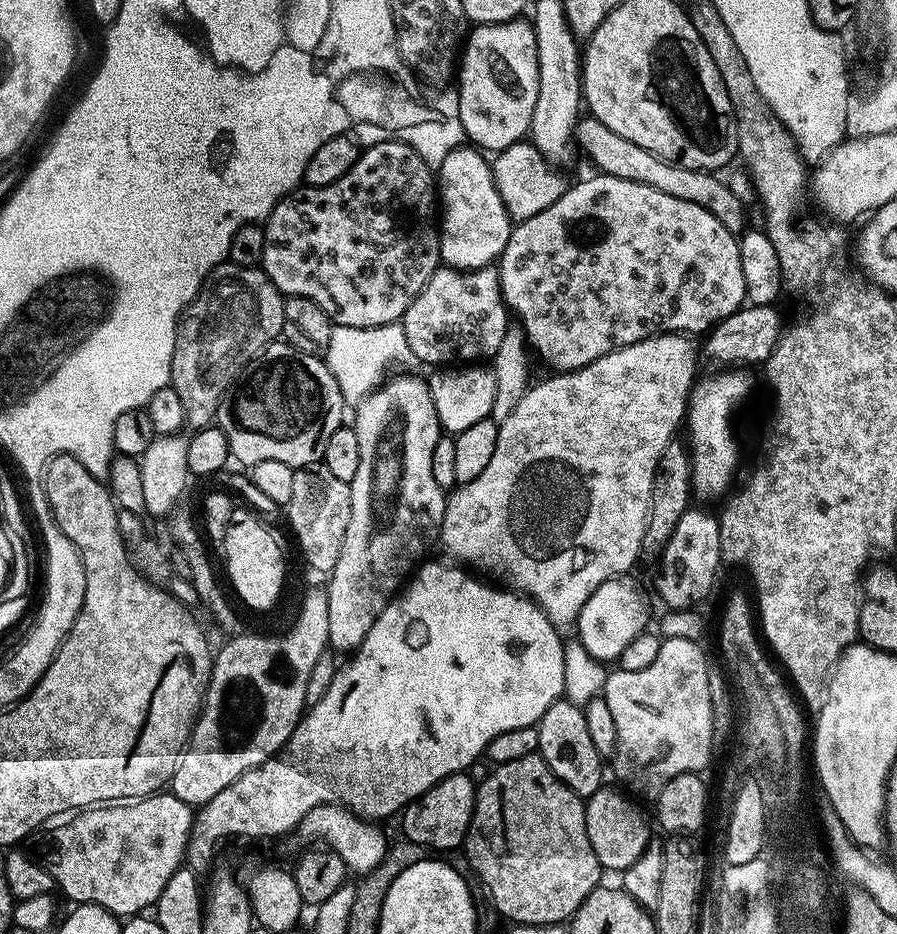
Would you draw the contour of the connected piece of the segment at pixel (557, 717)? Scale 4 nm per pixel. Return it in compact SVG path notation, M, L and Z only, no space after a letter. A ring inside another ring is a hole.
M566 698L555 700L550 710L542 714L540 723L535 725L535 732L536 744L540 747L537 748L538 755L544 759L546 766L550 766L552 773L576 796L590 797L605 783L606 764L598 754L598 750L594 750L594 741L591 740L586 727L586 718L581 705L572 704Z

